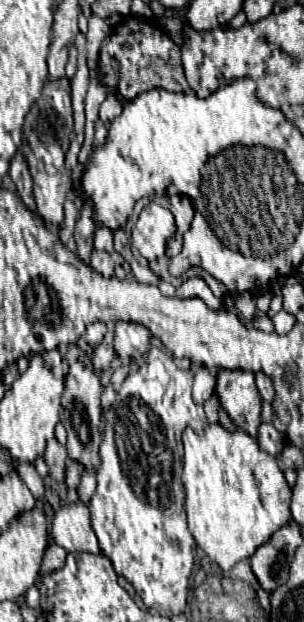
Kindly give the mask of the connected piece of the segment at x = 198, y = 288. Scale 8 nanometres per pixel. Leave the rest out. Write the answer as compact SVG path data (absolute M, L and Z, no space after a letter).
M189 278L185 280L177 292L175 292L177 298L201 298L211 310L219 310L221 304L219 304L219 298L213 296L213 292L209 290L209 286L205 284L205 280L201 278Z

